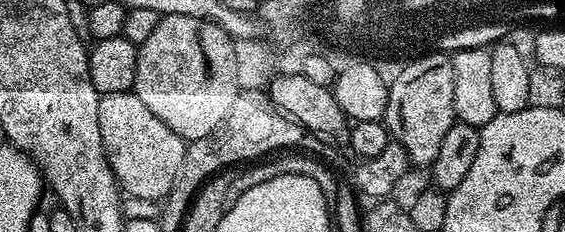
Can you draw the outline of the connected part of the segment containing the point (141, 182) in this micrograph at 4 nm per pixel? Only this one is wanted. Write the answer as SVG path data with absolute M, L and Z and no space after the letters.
M131 90L100 97L97 120L109 168L113 168L119 189L127 198L150 202L166 199L181 172L188 143L169 124L161 124Z

